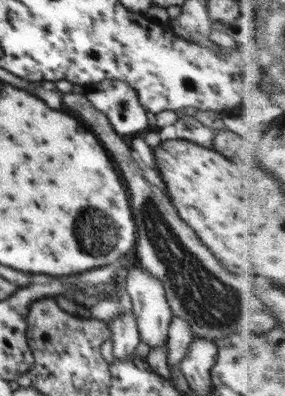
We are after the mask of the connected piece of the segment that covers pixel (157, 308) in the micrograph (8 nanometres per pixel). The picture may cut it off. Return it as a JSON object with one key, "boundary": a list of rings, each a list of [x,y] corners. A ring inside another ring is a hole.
{"boundary":[[[140,267],[129,270],[125,275],[126,290],[132,300],[140,339],[144,340],[151,350],[162,346],[167,342],[169,325],[174,316],[162,282]]]}

